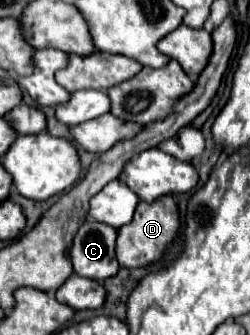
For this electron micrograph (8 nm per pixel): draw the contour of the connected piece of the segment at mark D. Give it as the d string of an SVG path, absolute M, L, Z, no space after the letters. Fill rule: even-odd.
M170 194L156 198L154 202L140 200L132 222L118 228L116 260L120 262L120 266L126 266L126 268L138 268L138 266L146 266L150 262L156 262L164 254L166 246L174 240L178 226L180 226L178 208L176 208L176 202Z

